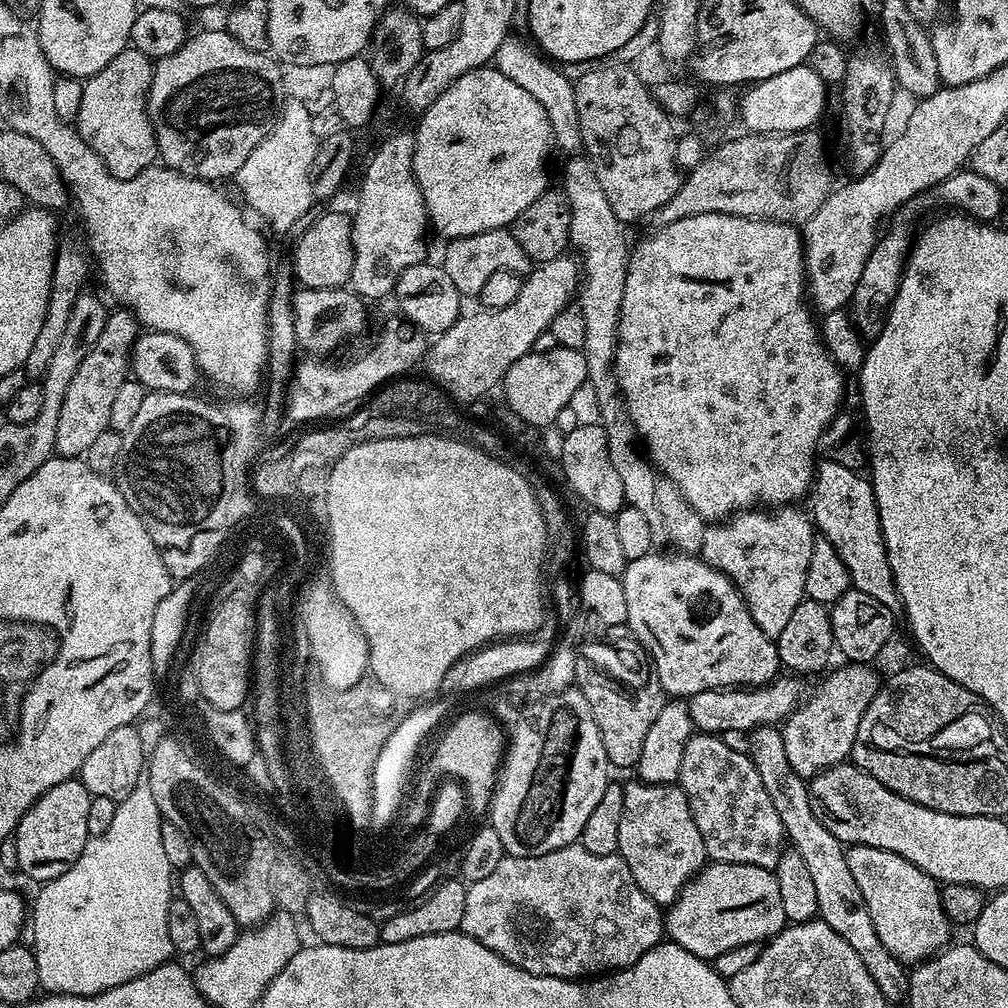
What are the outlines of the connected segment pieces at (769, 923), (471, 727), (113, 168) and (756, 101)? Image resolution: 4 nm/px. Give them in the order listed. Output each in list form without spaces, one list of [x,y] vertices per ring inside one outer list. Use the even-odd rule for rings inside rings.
[[[746,863],[705,865],[680,891],[679,898],[669,905],[664,917],[665,935],[669,941],[709,962],[727,950],[777,936],[788,922],[775,873]]]
[[[484,710],[462,713],[453,724],[449,723],[444,728],[448,738],[444,740],[444,744],[440,745],[439,752],[430,757],[431,763],[436,763],[438,771],[445,772],[445,777],[455,778],[462,785],[467,807],[484,813],[487,813],[490,808],[484,796],[492,798],[494,794],[498,783],[498,773],[502,768],[502,753],[506,748],[506,736],[501,725],[492,728],[492,724],[488,724],[492,716],[484,720],[487,714],[489,713]]]
[[[129,46],[114,58],[114,62],[102,66],[98,74],[83,81],[82,106],[74,127],[86,146],[102,158],[106,170],[110,170],[114,178],[129,180],[157,163],[156,139],[148,120],[148,91],[153,67],[152,58]]]
[[[807,63],[782,70],[774,78],[758,80],[738,100],[738,116],[749,133],[758,132],[806,132],[817,127],[828,104],[829,85]]]

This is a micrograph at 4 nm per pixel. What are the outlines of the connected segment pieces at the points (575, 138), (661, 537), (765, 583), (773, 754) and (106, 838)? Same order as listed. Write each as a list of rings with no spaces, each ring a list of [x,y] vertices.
[[[516,34],[508,35],[502,42],[502,46],[498,46],[494,66],[499,72],[506,74],[506,78],[510,78],[510,82],[522,86],[522,90],[526,90],[526,94],[531,94],[538,101],[538,106],[542,106],[542,110],[546,110],[546,118],[550,118],[552,123],[552,139],[555,147],[559,151],[561,148],[562,151],[568,152],[564,154],[579,153],[582,145],[580,143],[578,106],[574,102],[575,83],[571,79],[567,80],[559,72],[561,69],[555,63],[545,59],[527,39],[525,40],[519,40]]]
[[[576,154],[565,160],[568,161],[564,164],[562,191],[570,202],[568,239],[571,247],[580,251],[579,259],[582,261],[582,287],[578,292],[578,307],[582,318],[586,318],[586,342],[582,351],[586,358],[588,384],[596,395],[596,408],[600,411],[598,420],[608,439],[610,462],[622,482],[624,503],[634,510],[642,510],[642,515],[650,526],[653,545],[664,546],[668,544],[668,535],[662,522],[662,514],[658,510],[658,472],[638,447],[636,425],[628,418],[628,409],[624,406],[624,397],[620,395],[614,367],[616,331],[622,310],[622,294],[626,290],[630,243],[620,233],[622,221],[616,217],[614,210],[610,210],[610,202],[606,202],[606,194],[598,182],[598,174],[594,174],[587,155]]]
[[[776,506],[771,510],[741,510],[726,520],[709,523],[706,538],[702,538],[699,555],[712,568],[724,572],[736,583],[740,596],[748,604],[758,630],[770,637],[782,634],[794,606],[805,599],[806,566],[810,566],[810,550],[814,539],[814,525],[809,513],[800,506]]]
[[[776,726],[752,729],[750,755],[758,770],[758,778],[762,778],[762,786],[766,786],[766,794],[770,794],[770,802],[774,802],[774,810],[778,810],[778,818],[782,818],[787,843],[806,861],[818,893],[819,919],[847,942],[858,958],[862,958],[862,966],[870,970],[870,978],[874,978],[878,990],[882,990],[888,1001],[903,1001],[908,994],[909,969],[898,958],[891,956],[878,939],[870,910],[866,910],[866,902],[862,898],[862,890],[858,890],[858,882],[854,882],[854,874],[850,874],[845,845],[834,838],[834,834],[830,834],[818,818],[814,818],[805,777],[798,775],[794,766],[790,766],[790,758],[786,758],[783,731]]]
[[[145,770],[138,776],[138,782],[135,783],[134,790],[130,790],[130,794],[117,803],[114,810],[114,819],[110,822],[110,830],[106,830],[106,834],[89,836],[86,846],[82,850],[82,854],[78,854],[74,866],[70,866],[70,870],[66,870],[66,874],[47,881],[41,887],[44,889],[37,894],[36,901],[33,904],[31,901],[30,932],[32,928],[32,941],[30,941],[30,947],[36,956],[40,988],[45,993],[57,996],[97,996],[114,986],[122,986],[126,982],[130,982],[158,966],[167,964],[173,959],[174,949],[167,929],[167,908],[174,899],[174,869],[166,859],[166,849],[162,847],[161,823],[162,817],[158,810],[158,802],[154,802],[154,790],[150,785],[150,776]]]

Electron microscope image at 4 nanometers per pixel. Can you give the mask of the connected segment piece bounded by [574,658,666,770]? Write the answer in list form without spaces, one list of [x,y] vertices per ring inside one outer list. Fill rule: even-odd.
[[[580,658],[577,662],[575,687],[580,689],[582,698],[590,702],[590,714],[598,722],[598,734],[602,734],[602,746],[606,746],[606,758],[613,769],[635,769],[642,758],[642,745],[646,733],[654,726],[658,710],[666,702],[666,693],[659,680],[649,679],[641,688],[630,689],[620,681],[597,669],[590,661]]]

